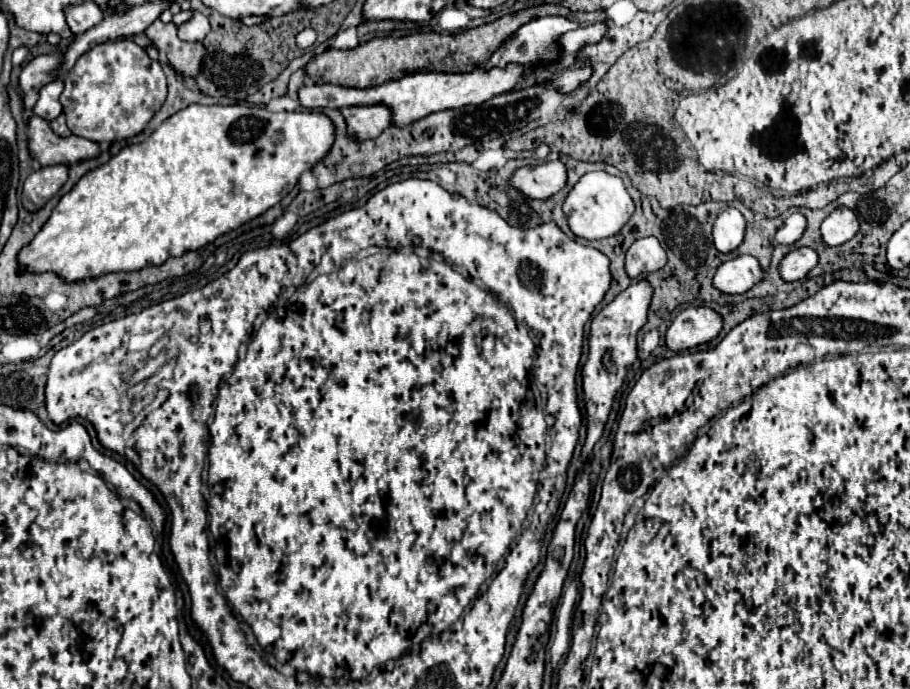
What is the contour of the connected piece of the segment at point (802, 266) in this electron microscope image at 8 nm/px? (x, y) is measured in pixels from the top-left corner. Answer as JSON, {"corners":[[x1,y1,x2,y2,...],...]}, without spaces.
{"corners":[[810,247,792,249,780,261,780,277,784,281,800,281,808,275,808,271,816,267,816,263,818,263,818,255,814,249]]}

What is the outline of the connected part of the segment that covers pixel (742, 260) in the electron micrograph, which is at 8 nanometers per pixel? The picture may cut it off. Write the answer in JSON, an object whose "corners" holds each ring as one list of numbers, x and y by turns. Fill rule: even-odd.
{"corners":[[738,255,726,263,722,263,714,275,714,287,722,293,744,293,754,287,762,279,762,269,756,257]]}

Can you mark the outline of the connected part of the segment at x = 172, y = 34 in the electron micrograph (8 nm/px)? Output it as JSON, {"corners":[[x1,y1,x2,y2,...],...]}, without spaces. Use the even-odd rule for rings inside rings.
{"corners":[[156,19,144,33,158,51,166,53,170,65,176,71,180,71,182,75,190,75,190,77,198,73,200,61,206,51,202,43,182,41,178,37,178,27,174,23,162,23,160,19]]}

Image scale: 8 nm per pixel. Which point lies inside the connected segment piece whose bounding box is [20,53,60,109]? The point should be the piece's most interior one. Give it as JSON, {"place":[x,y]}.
{"place":[38,72]}

